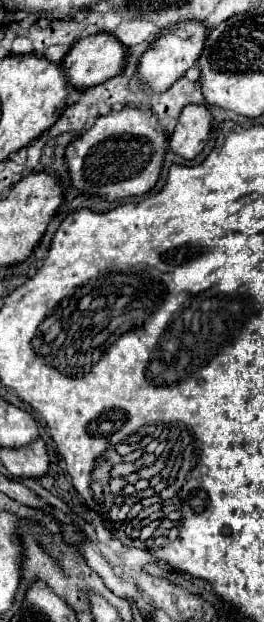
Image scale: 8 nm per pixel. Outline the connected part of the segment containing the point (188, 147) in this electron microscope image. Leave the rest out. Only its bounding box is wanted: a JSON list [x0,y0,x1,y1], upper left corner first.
[170,104,212,158]

